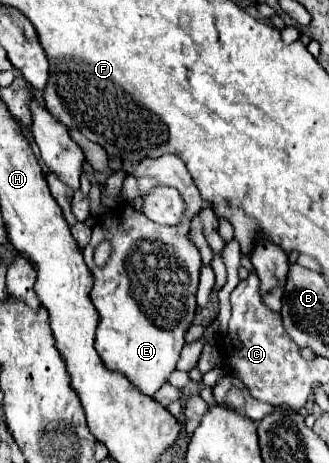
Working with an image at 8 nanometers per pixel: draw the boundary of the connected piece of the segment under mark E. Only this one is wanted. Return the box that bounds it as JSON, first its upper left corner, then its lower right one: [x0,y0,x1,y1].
[84,154,204,396]

